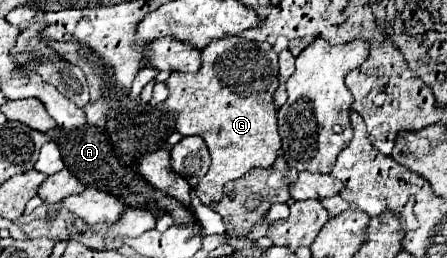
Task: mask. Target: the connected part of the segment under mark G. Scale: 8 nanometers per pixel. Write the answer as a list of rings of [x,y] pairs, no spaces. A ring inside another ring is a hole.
[[[236,36],[226,40],[212,40],[212,44],[200,50],[200,60],[202,66],[194,74],[170,74],[170,78],[164,82],[170,94],[162,102],[162,108],[176,116],[176,132],[182,136],[200,136],[208,146],[212,164],[194,192],[204,204],[210,206],[214,200],[220,200],[222,184],[240,178],[250,168],[268,168],[278,156],[280,134],[276,126],[276,110],[272,104],[274,90],[278,88],[278,56],[268,42],[250,42]]]

